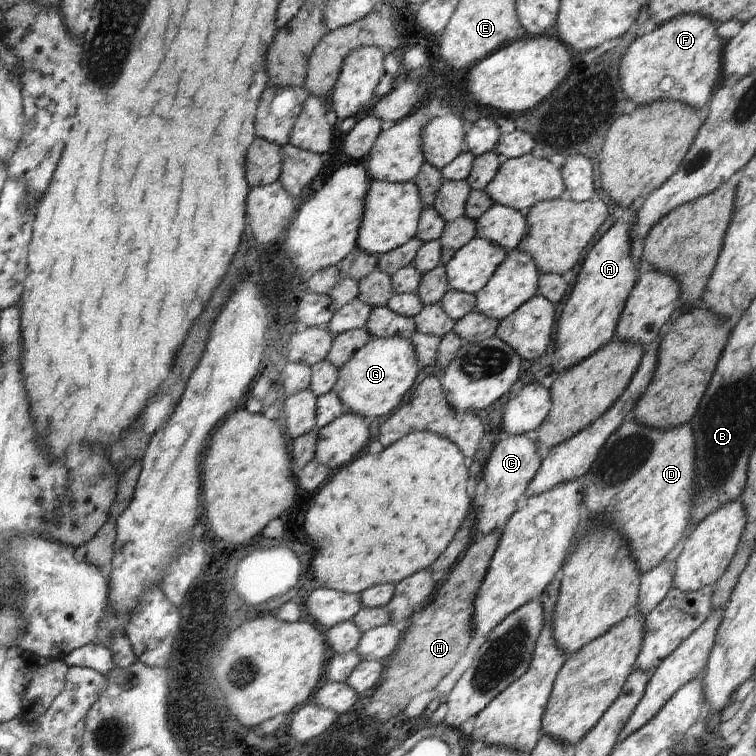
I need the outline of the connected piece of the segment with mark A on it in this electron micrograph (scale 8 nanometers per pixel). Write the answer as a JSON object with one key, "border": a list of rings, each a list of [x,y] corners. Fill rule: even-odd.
{"border":[[[634,222],[612,225],[611,228],[592,246],[584,259],[570,297],[560,314],[554,329],[554,341],[558,362],[554,366],[556,372],[564,372],[580,364],[598,349],[606,346],[615,338],[615,330],[630,291],[637,283],[638,277],[634,273],[639,267],[631,256],[632,240],[629,238],[631,226]]]}

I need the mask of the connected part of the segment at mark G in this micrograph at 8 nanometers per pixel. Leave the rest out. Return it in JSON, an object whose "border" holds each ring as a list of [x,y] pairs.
{"border":[[[371,337],[368,344],[358,349],[358,352],[339,368],[333,390],[348,413],[360,415],[366,420],[386,416],[400,406],[406,392],[414,386],[420,369],[411,341],[402,337]]]}

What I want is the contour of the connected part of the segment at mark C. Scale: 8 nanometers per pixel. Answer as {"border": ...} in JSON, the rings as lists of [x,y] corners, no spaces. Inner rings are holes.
{"border":[[[529,434],[509,435],[499,441],[492,450],[491,459],[488,460],[484,471],[479,476],[479,479],[484,479],[487,486],[484,493],[485,501],[480,507],[474,509],[476,528],[482,534],[487,535],[493,530],[503,529],[509,518],[520,508],[527,486],[541,463],[536,450],[533,436]]]}

